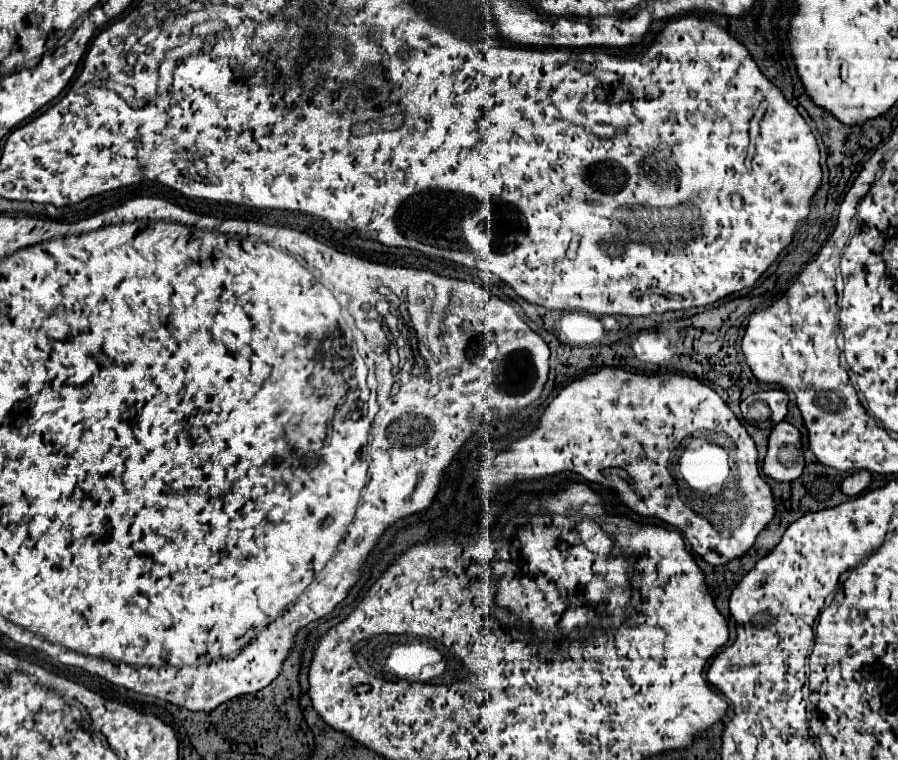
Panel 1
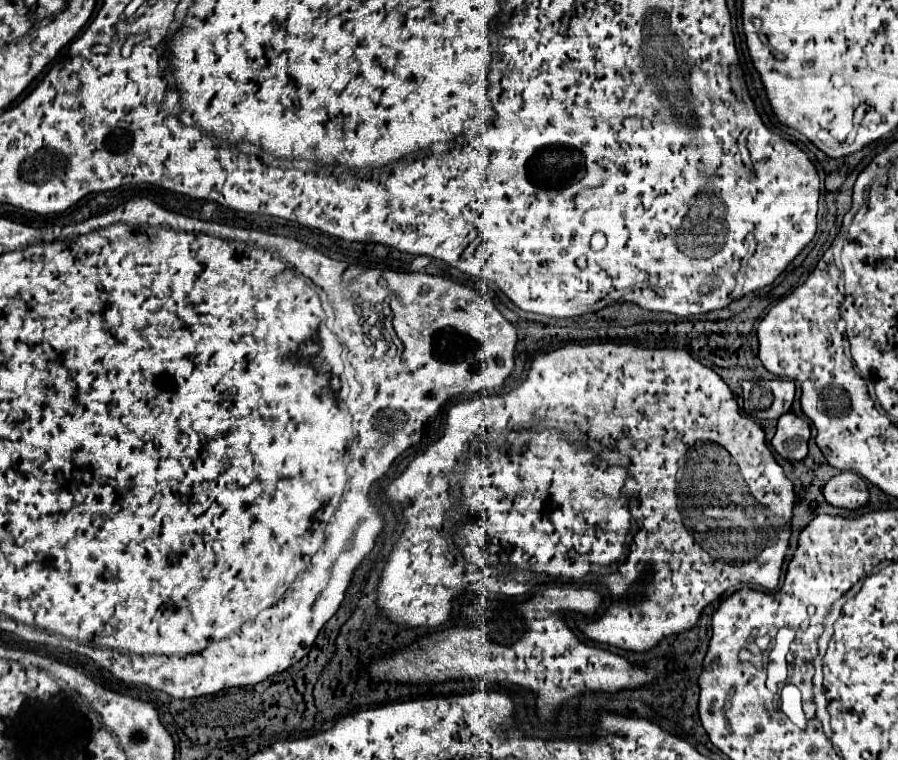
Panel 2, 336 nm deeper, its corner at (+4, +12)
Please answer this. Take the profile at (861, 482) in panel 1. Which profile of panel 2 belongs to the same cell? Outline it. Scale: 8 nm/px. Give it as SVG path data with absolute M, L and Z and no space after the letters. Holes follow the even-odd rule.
M840 473L832 477L824 485L822 493L824 493L826 503L830 503L832 507L848 509L848 511L856 511L864 507L870 499L866 481L856 473Z

